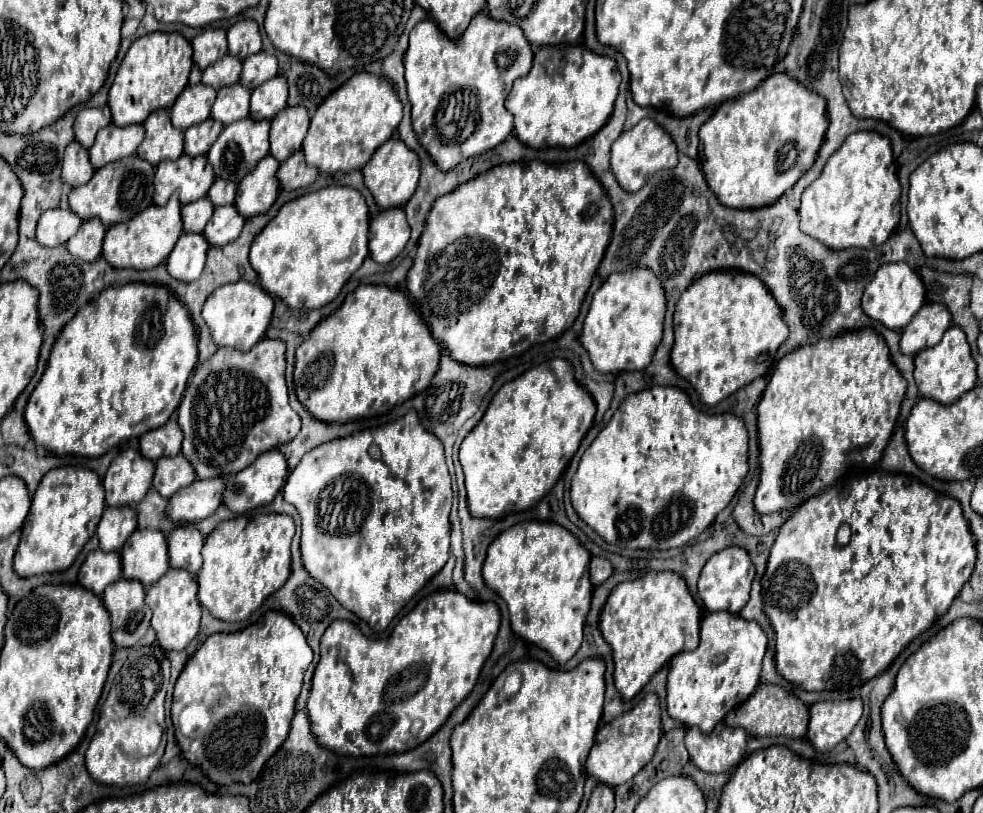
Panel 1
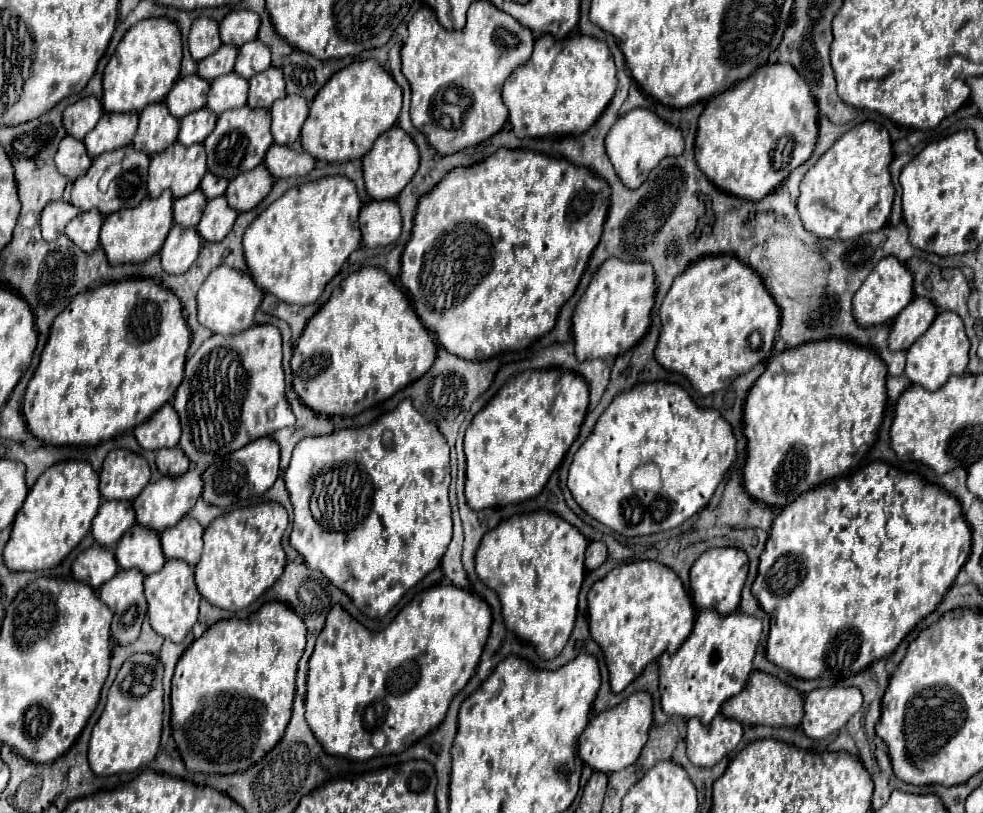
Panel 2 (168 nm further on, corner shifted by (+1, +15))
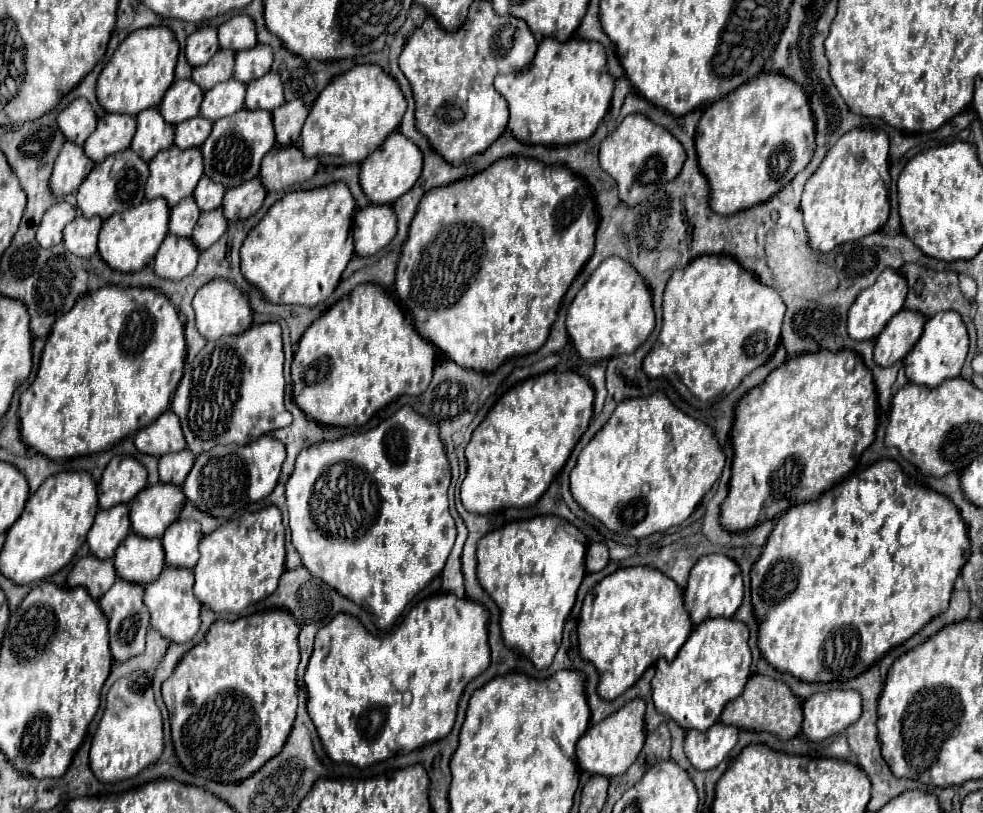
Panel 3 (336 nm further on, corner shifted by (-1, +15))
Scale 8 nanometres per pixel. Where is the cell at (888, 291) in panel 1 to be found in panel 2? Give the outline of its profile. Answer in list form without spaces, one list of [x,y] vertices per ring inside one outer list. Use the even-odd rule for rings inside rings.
[[[887,256],[873,268],[873,272],[867,276],[865,284],[857,290],[853,298],[853,316],[859,326],[869,328],[869,326],[879,326],[879,324],[889,324],[895,320],[895,316],[913,300],[913,276],[909,276],[909,270],[905,264],[901,264],[897,258]]]

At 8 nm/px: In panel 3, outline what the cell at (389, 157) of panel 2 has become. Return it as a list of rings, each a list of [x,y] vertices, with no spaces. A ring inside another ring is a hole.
[[[399,130],[391,132],[391,136],[387,136],[387,140],[371,154],[367,156],[367,160],[361,164],[361,188],[365,192],[365,196],[373,202],[373,204],[393,204],[399,196],[403,196],[419,178],[421,174],[421,164],[423,164],[423,154],[421,150],[413,144],[413,140],[409,140],[407,136],[403,136]]]

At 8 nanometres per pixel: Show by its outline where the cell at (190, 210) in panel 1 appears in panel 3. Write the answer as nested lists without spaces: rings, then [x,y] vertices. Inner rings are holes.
[[[193,196],[183,198],[175,208],[171,208],[171,218],[169,218],[169,232],[175,236],[189,238],[201,212],[199,206],[195,204]]]

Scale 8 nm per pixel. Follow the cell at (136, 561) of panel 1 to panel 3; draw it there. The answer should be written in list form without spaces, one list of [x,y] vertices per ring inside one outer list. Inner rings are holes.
[[[129,534],[115,550],[117,576],[137,584],[149,584],[165,568],[165,552],[159,538]]]

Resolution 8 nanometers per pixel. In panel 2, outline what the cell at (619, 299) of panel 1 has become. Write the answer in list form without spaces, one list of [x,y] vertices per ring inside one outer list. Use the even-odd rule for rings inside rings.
[[[605,260],[595,272],[585,294],[573,310],[573,340],[577,360],[619,356],[633,348],[649,328],[649,314],[655,298],[653,268],[645,262]]]

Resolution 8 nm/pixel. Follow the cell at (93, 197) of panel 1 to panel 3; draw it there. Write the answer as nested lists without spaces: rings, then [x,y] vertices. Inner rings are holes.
[[[123,150],[115,156],[105,158],[101,164],[95,164],[95,168],[89,172],[89,176],[83,180],[83,184],[77,190],[77,208],[87,218],[99,216],[101,220],[107,220],[109,216],[113,216],[117,212],[125,212],[129,208],[135,208],[143,202],[147,178],[149,178],[147,162],[143,158],[139,158],[135,152]],[[117,160],[123,162],[123,168],[115,176],[111,176],[111,168]]]

